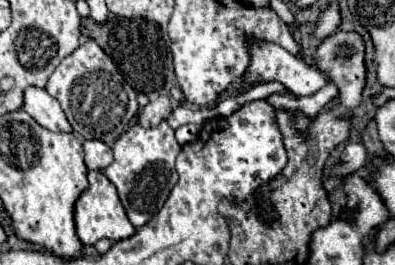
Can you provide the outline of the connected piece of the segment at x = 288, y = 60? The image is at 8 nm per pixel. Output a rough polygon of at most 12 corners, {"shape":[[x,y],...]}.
{"shape":[[254,41],[246,85],[312,95],[328,81],[280,45]]}

